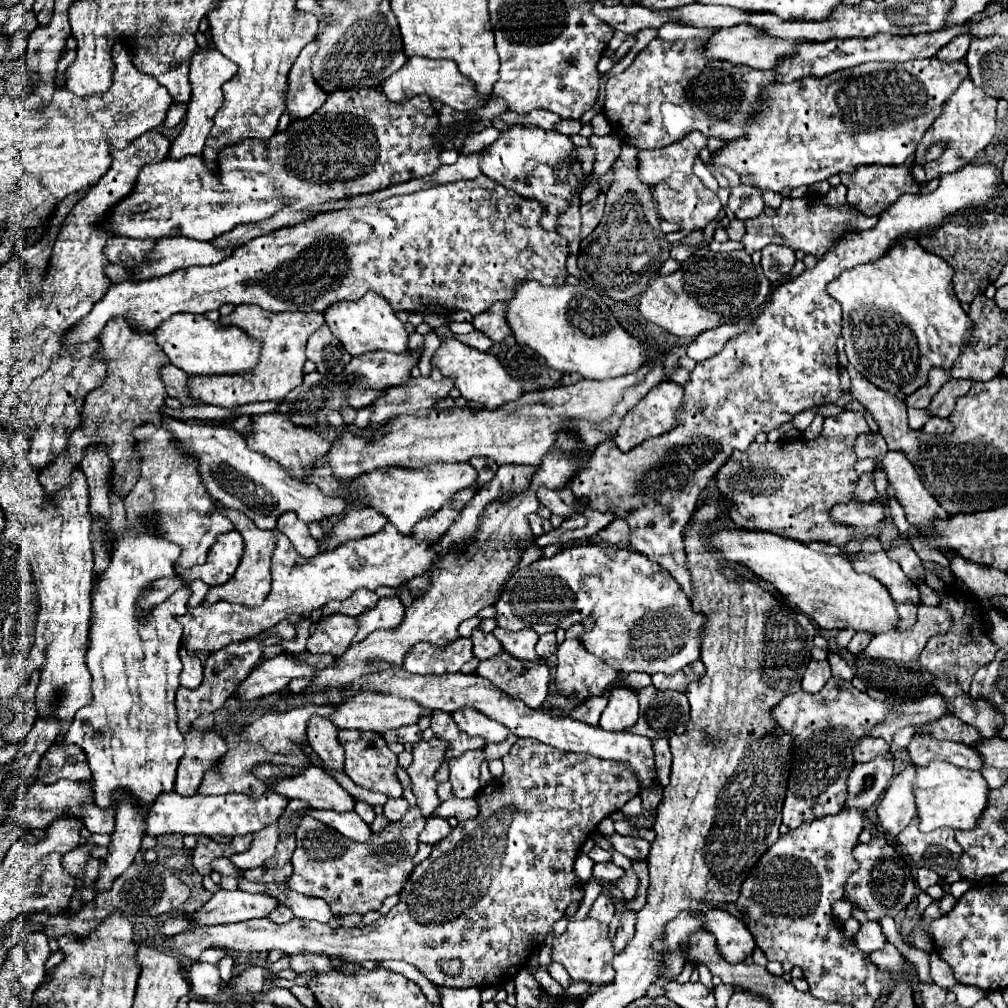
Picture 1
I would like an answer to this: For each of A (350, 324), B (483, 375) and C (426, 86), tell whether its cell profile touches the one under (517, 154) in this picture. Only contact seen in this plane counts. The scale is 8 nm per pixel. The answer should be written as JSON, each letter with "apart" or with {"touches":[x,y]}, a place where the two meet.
{"A":"apart","B":"apart","C":"apart"}

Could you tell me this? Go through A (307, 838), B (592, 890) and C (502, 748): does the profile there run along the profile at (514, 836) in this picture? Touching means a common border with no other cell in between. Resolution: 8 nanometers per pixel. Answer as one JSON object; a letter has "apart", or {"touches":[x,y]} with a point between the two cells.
{"A":{"touches":[406,880]},"B":{"touches":[584,892]},"C":{"touches":[508,751]}}

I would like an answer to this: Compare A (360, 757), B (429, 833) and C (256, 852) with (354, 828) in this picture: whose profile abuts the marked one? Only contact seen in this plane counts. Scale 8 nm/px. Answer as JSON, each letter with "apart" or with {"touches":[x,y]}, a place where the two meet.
{"A":"apart","B":"apart","C":"apart"}

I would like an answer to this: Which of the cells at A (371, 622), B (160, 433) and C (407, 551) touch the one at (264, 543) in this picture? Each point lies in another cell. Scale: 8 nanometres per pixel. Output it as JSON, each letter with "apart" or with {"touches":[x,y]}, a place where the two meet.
{"A":"apart","B":{"touches":[226,516]},"C":{"touches":[270,585]}}

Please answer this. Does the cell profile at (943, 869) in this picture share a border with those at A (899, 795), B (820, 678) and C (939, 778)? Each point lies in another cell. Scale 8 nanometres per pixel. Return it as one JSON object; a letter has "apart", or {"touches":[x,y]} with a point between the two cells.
{"A":{"touches":[904,827]},"B":"apart","C":{"touches":[932,829]}}

